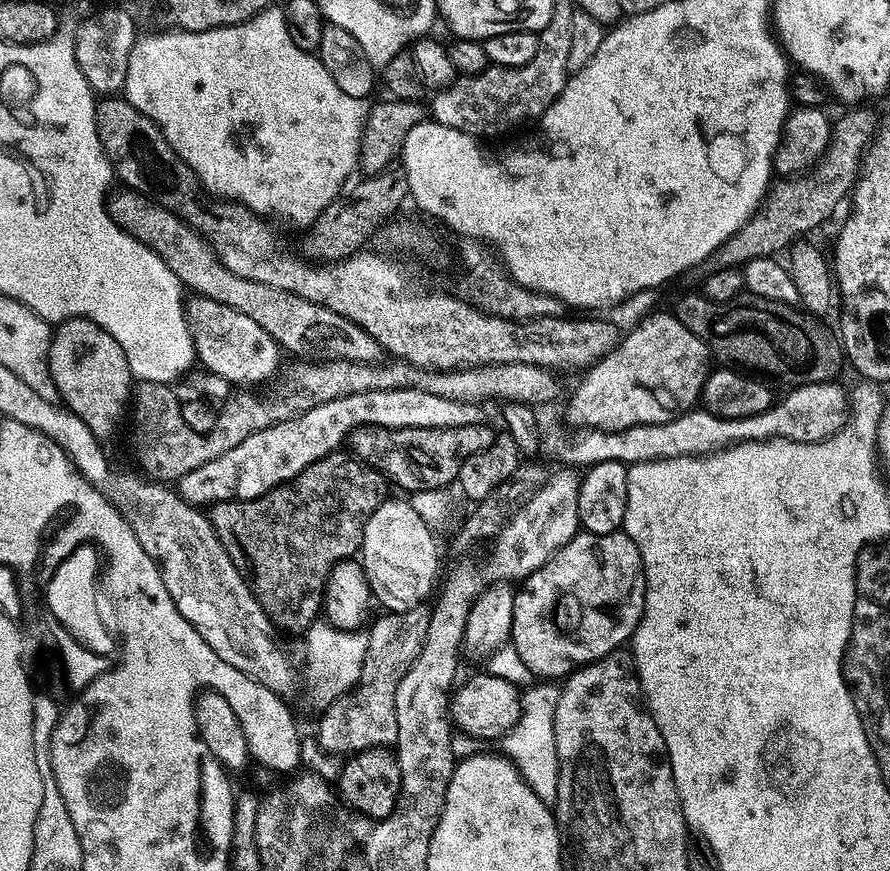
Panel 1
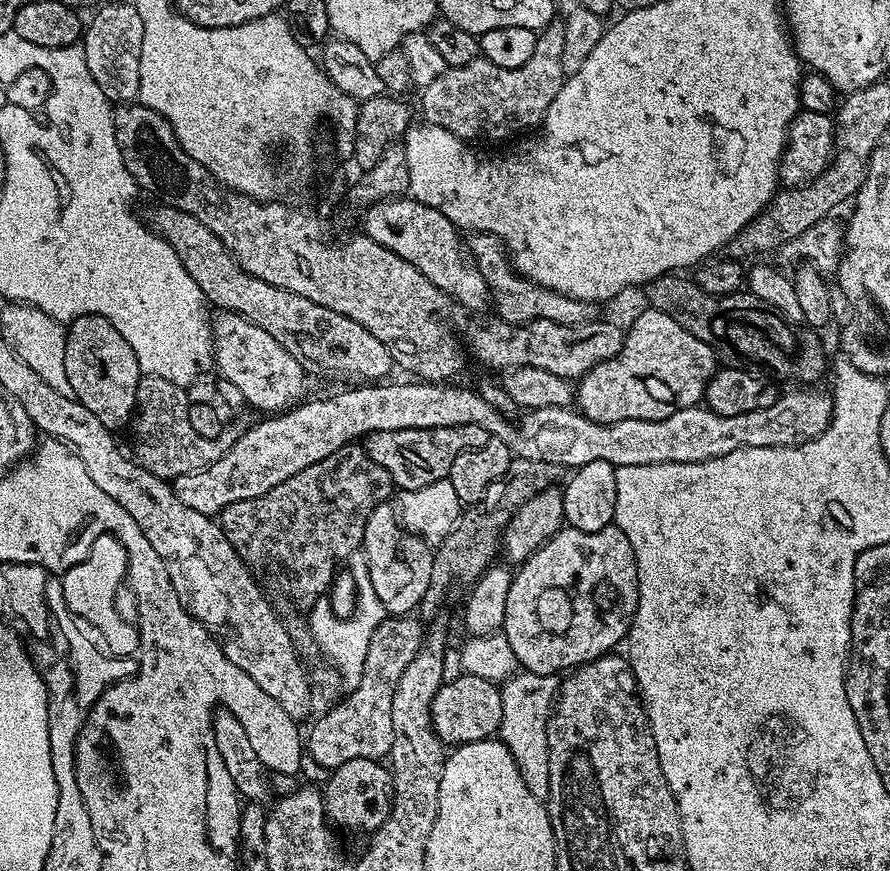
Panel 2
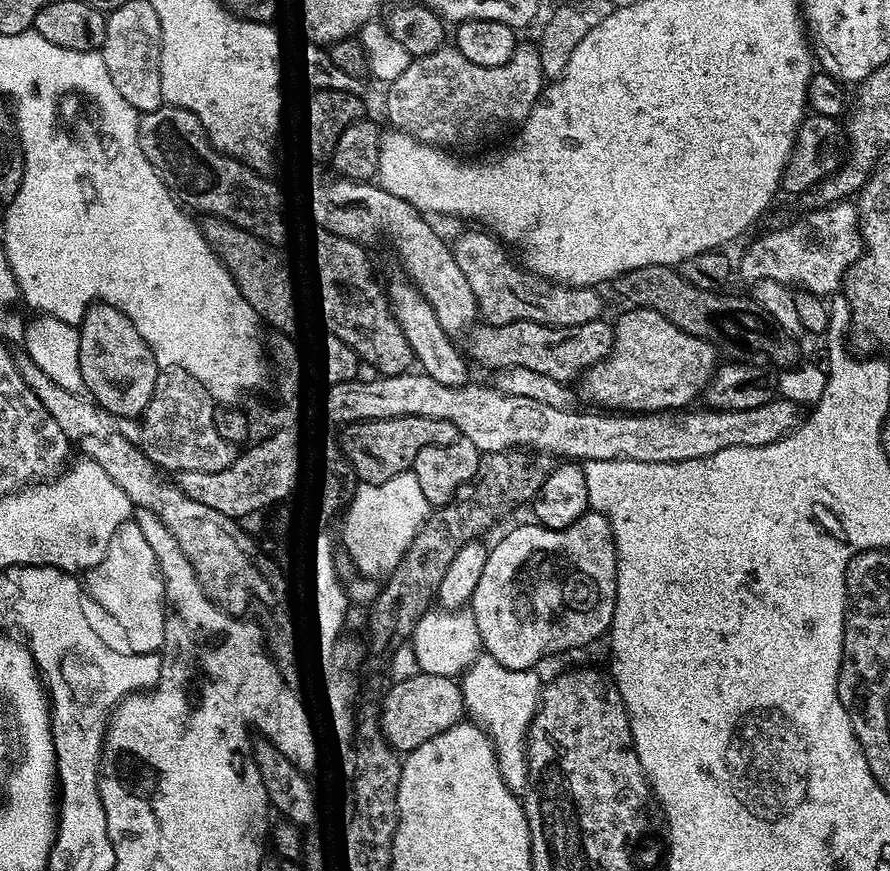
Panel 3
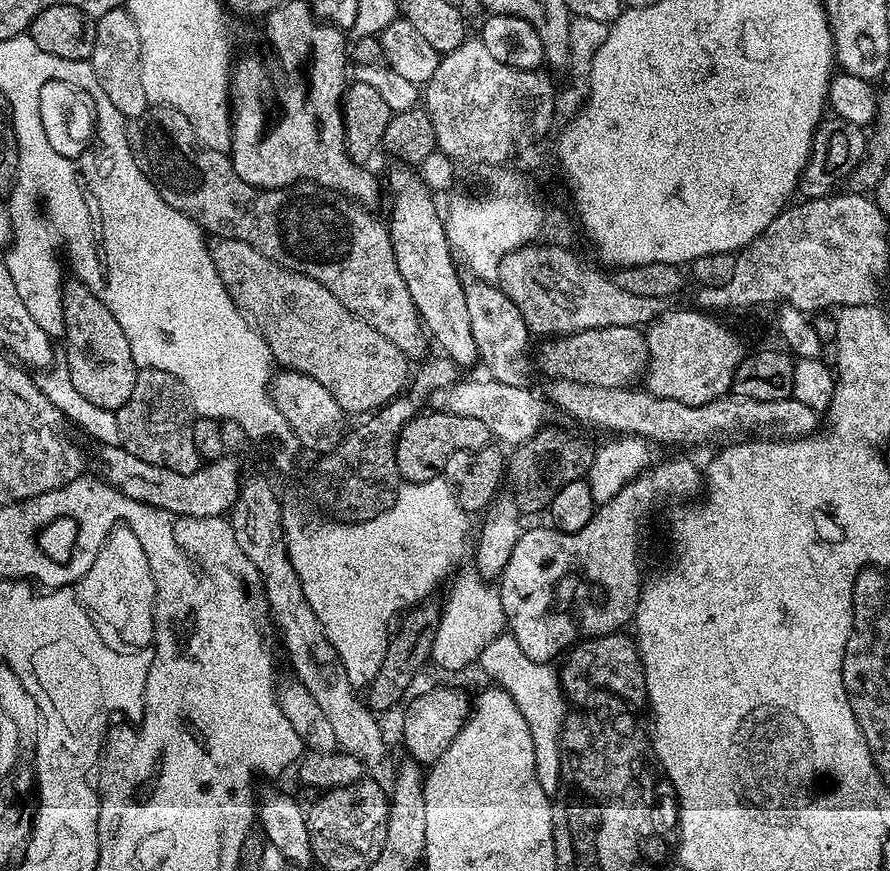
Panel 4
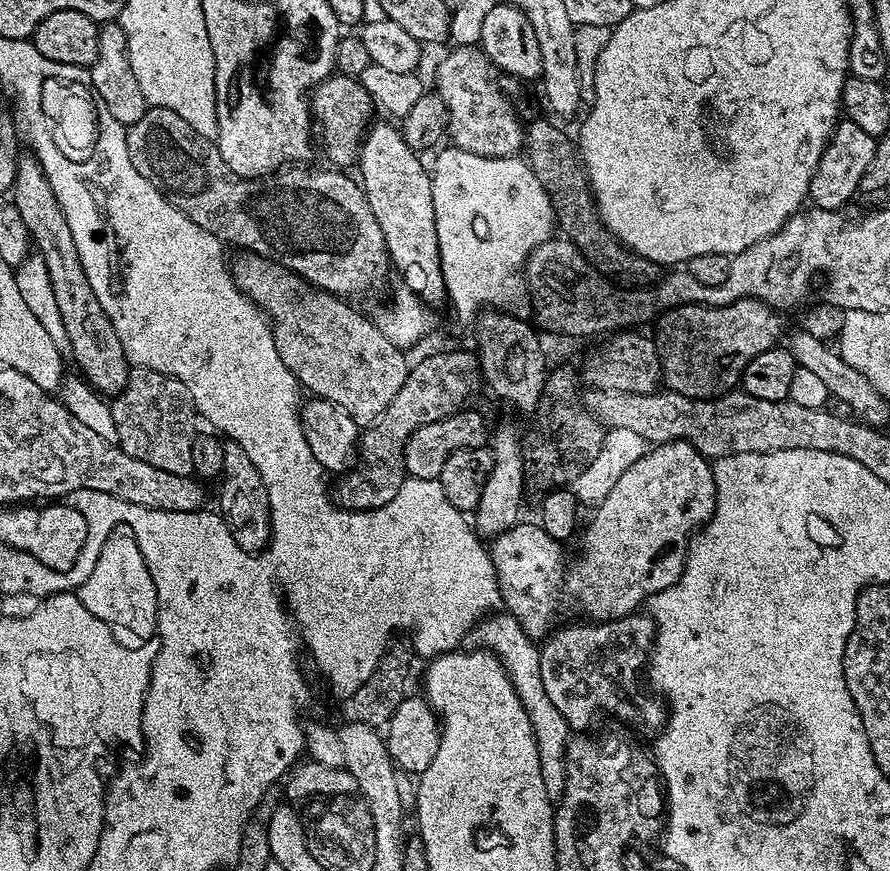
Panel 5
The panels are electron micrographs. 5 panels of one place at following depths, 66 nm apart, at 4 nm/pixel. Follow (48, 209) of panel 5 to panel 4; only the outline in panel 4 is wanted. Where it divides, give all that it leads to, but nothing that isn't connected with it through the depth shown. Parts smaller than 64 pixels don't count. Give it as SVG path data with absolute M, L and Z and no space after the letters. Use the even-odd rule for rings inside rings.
M65 279L60 294L60 316L68 345L64 352L69 366L70 379L83 397L95 406L115 412L130 398L138 371L130 354L130 342L118 326L118 318L80 280Z

